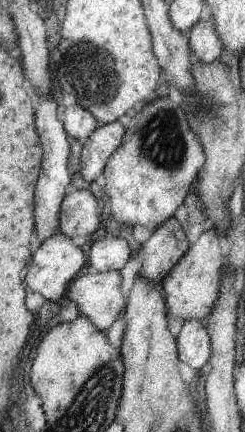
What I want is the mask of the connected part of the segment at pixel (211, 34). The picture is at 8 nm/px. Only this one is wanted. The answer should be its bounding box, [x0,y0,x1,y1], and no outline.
[187,19,225,64]

